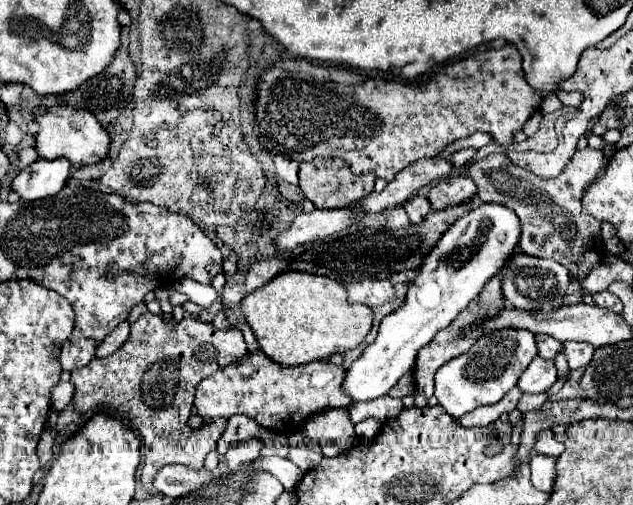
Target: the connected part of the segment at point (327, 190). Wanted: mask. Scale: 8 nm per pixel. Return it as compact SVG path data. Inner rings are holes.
M313 159L299 166L299 187L317 209L337 209L359 203L373 191L375 179L375 173L355 175L343 159Z

